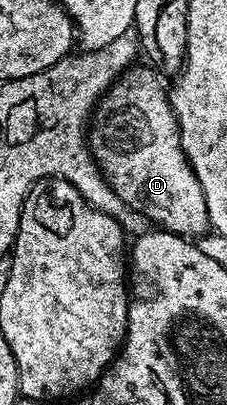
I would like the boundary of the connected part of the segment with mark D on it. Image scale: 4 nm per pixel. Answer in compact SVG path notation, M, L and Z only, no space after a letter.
M131 66L110 85L110 91L105 96L99 99L96 105L96 111L92 117L92 123L88 128L88 143L90 153L94 155L94 163L98 165L102 175L106 177L106 183L113 188L115 194L119 196L122 203L127 208L135 213L141 214L147 221L155 220L155 225L163 226L169 231L176 231L179 235L184 235L188 238L201 238L211 231L210 219L208 218L208 210L206 209L206 199L204 198L204 190L200 188L200 182L196 178L196 174L192 170L192 166L188 162L188 158L182 149L182 139L178 133L178 119L174 117L174 107L170 104L170 98L167 89L162 88L162 84L149 72L151 69L138 68L139 66Z

